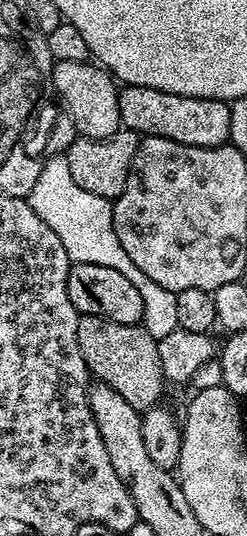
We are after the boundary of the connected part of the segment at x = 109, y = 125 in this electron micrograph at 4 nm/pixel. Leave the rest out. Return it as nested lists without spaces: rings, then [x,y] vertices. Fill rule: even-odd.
[[[91,60],[82,63],[55,62],[52,67],[52,89],[60,92],[64,100],[63,108],[70,119],[74,119],[74,127],[79,136],[101,141],[122,128],[118,111],[120,89],[112,74],[99,64]]]

